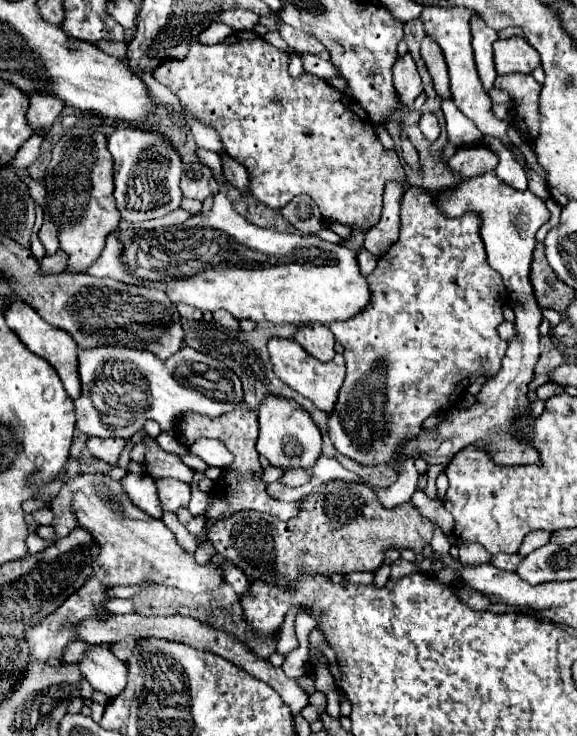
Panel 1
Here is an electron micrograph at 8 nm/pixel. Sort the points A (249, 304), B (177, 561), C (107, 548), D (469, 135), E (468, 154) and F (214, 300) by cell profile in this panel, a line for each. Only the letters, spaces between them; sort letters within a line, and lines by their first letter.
A F
B C
D
E

